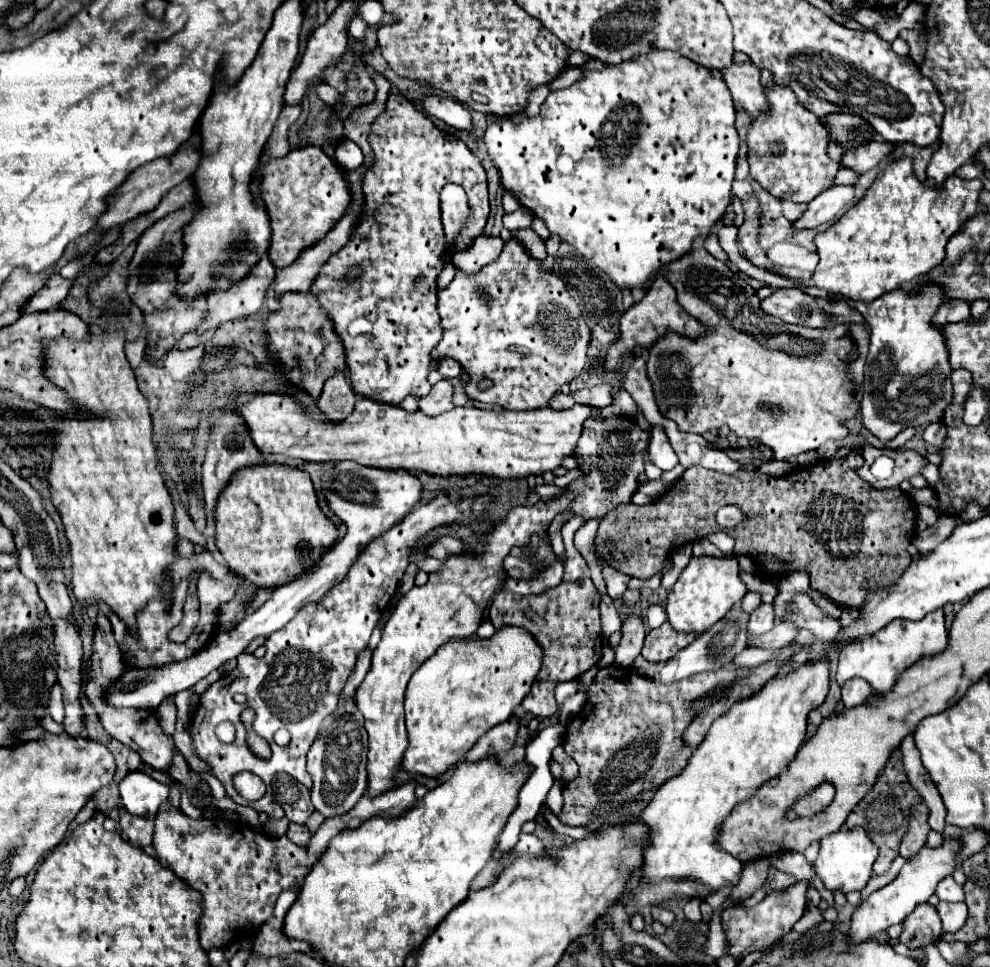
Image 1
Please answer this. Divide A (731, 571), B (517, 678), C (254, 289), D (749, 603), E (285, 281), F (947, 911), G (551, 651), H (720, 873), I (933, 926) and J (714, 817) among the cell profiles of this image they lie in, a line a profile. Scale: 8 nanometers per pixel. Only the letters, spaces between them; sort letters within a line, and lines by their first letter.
A
B
C
D
E
F
G
H J
I

